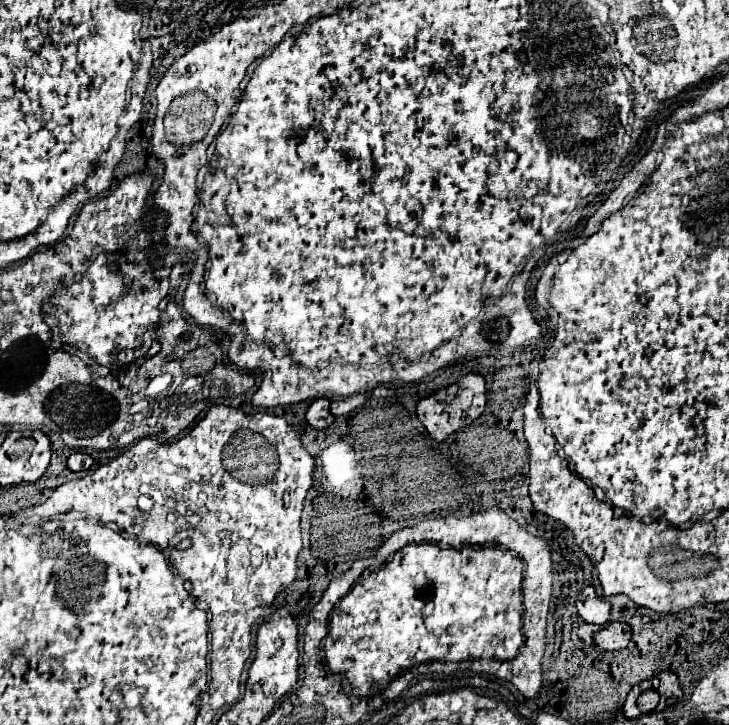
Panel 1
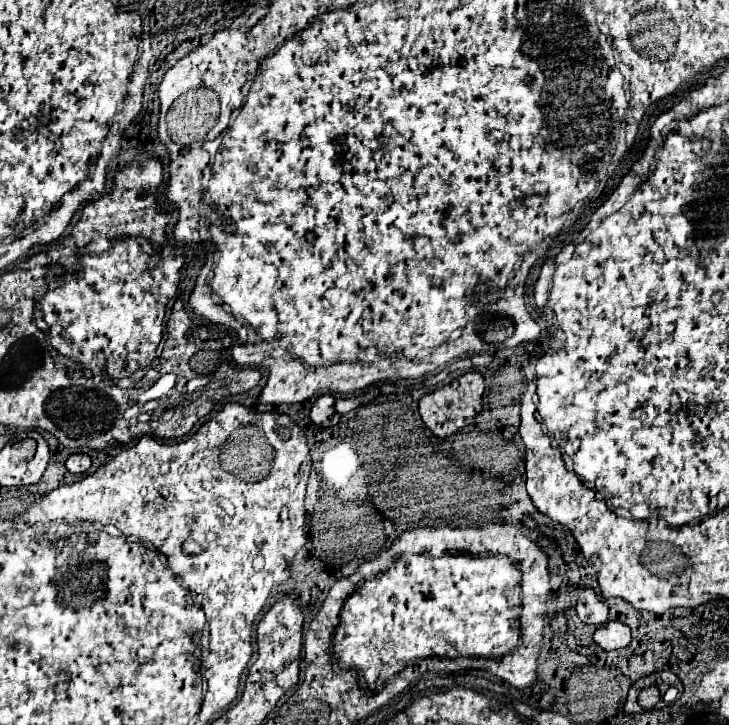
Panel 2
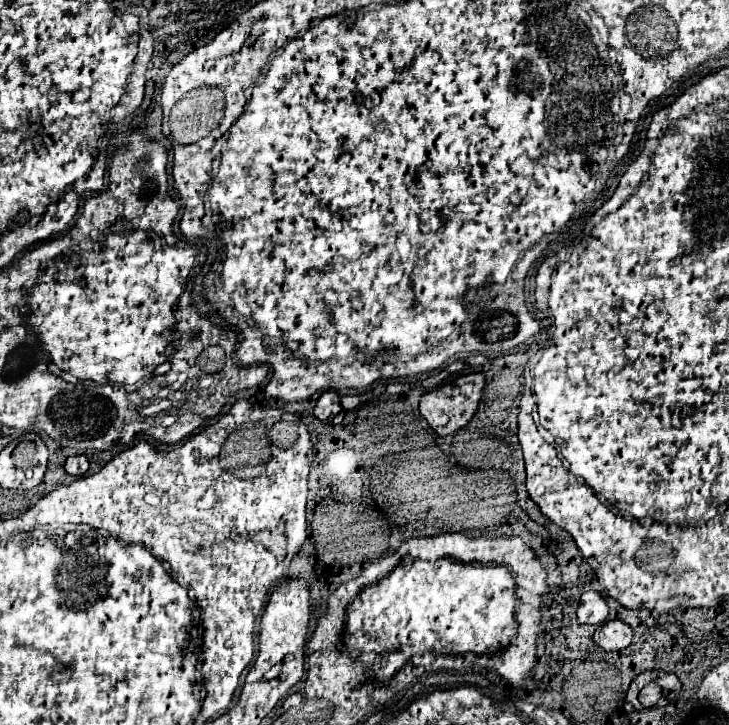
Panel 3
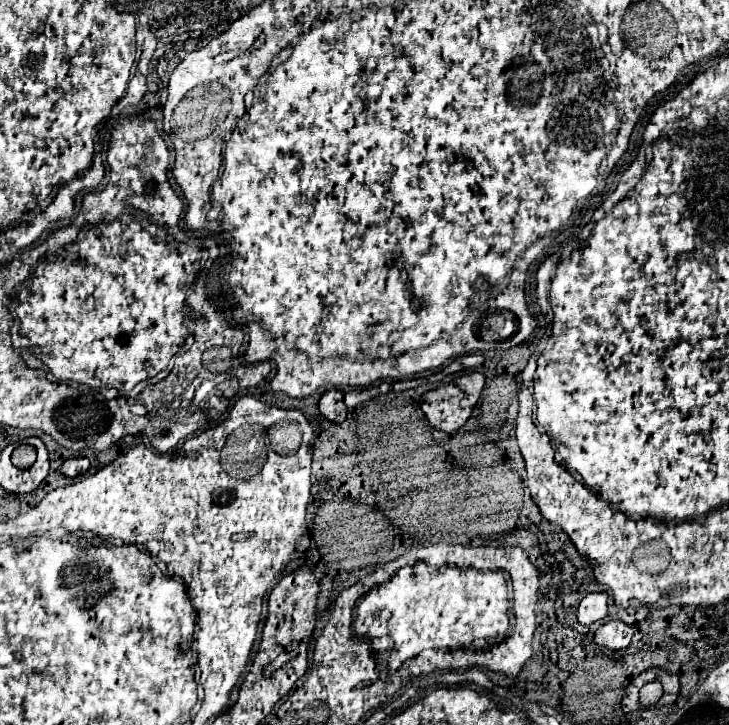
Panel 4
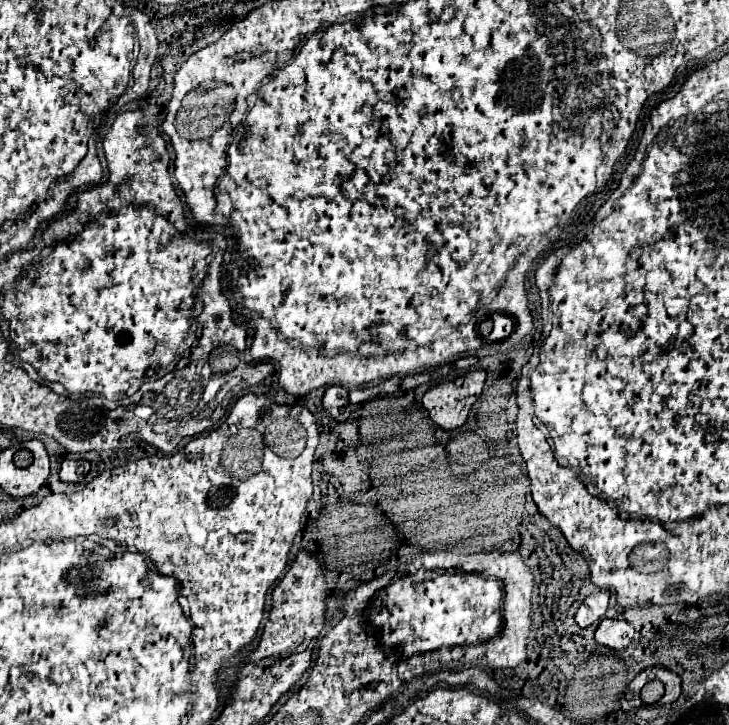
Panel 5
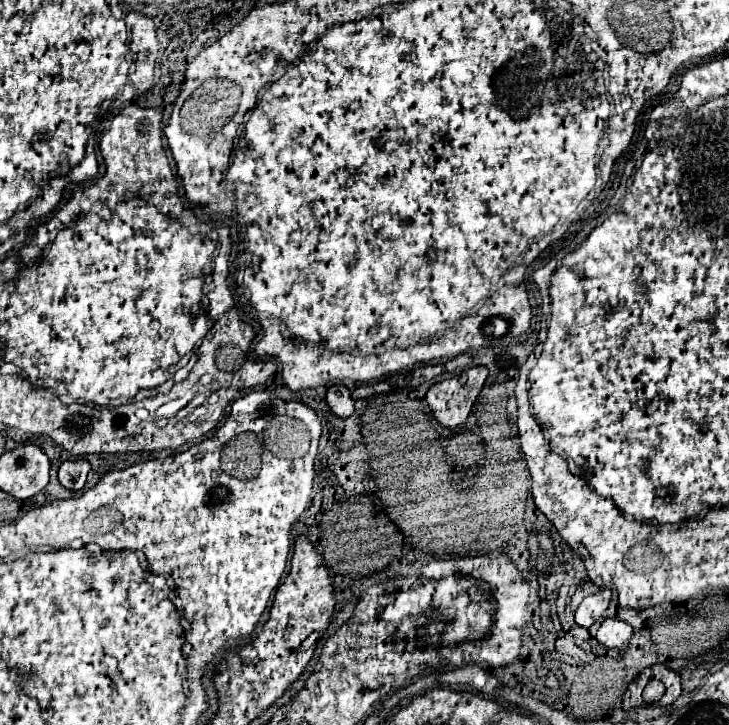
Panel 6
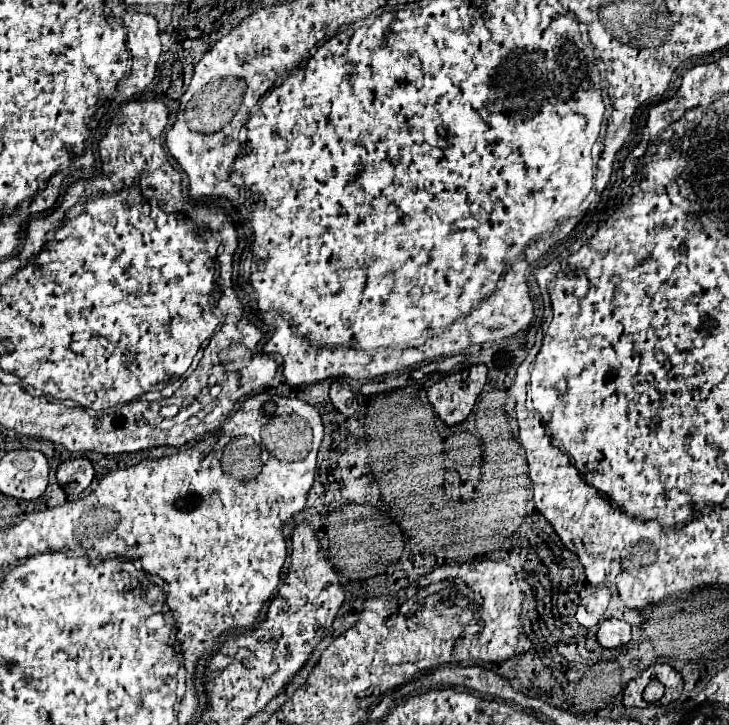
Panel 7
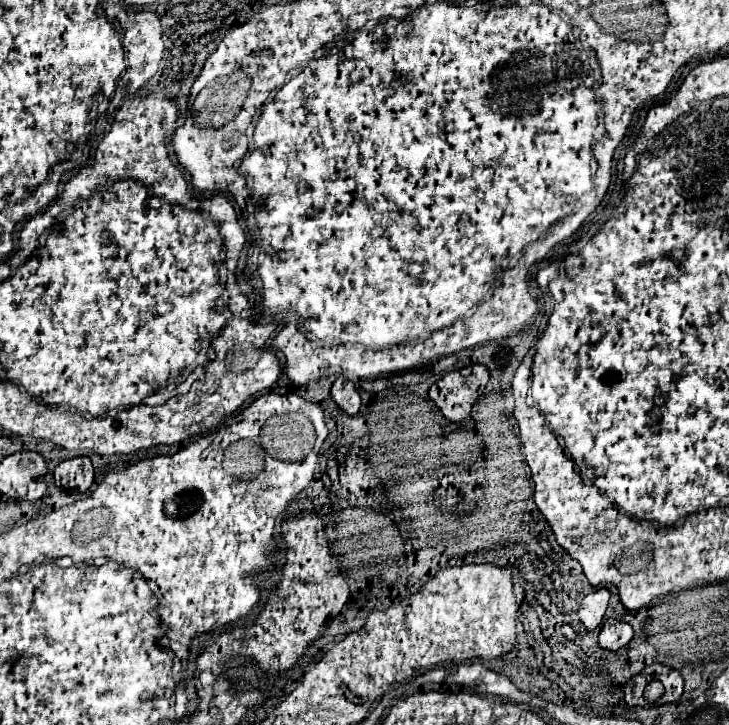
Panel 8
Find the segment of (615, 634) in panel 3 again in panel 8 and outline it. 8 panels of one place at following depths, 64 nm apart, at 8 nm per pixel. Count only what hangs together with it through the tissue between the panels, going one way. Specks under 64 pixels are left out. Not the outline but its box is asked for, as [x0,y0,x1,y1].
[598,618,634,650]

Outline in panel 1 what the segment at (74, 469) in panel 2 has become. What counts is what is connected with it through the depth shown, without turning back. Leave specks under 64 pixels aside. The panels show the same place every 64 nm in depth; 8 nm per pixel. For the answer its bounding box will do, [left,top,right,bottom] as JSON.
[68,452,94,472]

